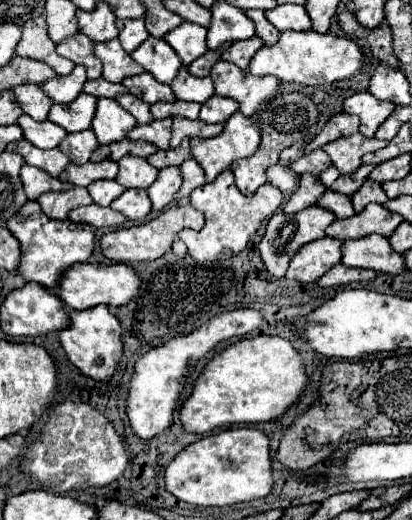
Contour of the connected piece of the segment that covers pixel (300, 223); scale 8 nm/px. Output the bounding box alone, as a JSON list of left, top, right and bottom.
[260,204,334,278]

